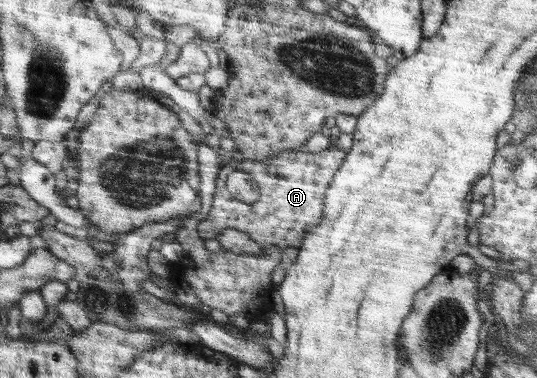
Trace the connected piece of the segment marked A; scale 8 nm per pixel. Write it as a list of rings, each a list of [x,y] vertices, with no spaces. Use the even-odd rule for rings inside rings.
[[[334,145],[317,153],[289,149],[265,161],[232,159],[217,173],[212,206],[205,219],[197,224],[198,235],[202,241],[216,239],[223,230],[233,228],[245,232],[252,241],[263,248],[299,249],[304,241],[304,235],[319,225],[321,211],[325,205],[325,194],[328,193],[329,186],[346,160],[345,151]],[[235,170],[253,176],[260,189],[260,198],[257,201],[243,203],[229,193],[226,179]]]

